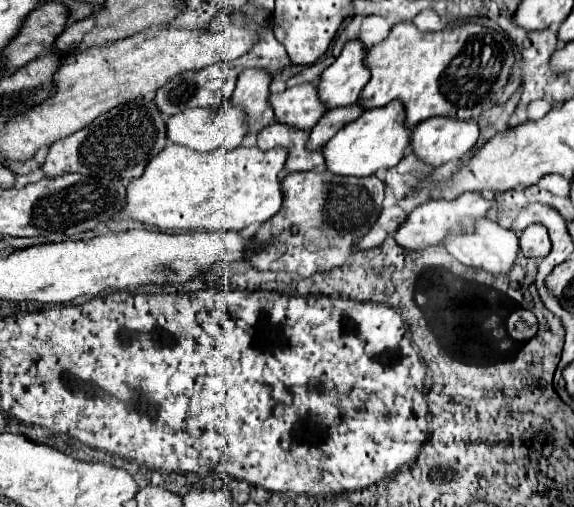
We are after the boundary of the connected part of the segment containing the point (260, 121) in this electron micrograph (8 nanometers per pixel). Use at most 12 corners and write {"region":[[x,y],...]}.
{"region":[[239,74],[231,100],[245,108],[251,132],[273,122],[271,74]]}

